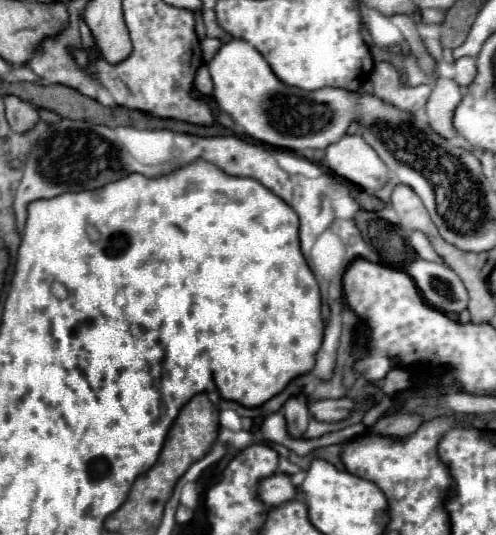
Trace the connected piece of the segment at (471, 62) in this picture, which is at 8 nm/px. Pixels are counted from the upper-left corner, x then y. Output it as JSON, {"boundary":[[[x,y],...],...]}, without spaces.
{"boundary":[[[460,58],[454,62],[454,70],[456,70],[456,84],[458,86],[468,86],[472,82],[472,78],[476,76],[476,60],[474,58]]]}

